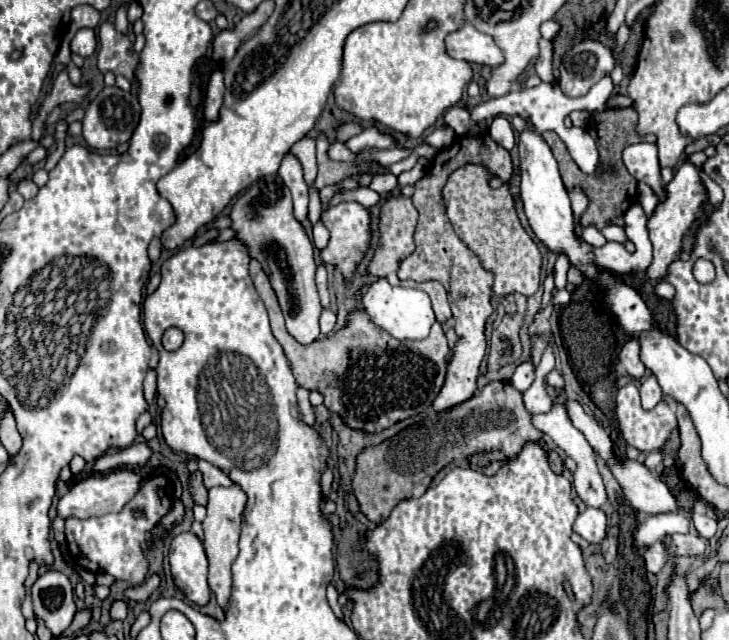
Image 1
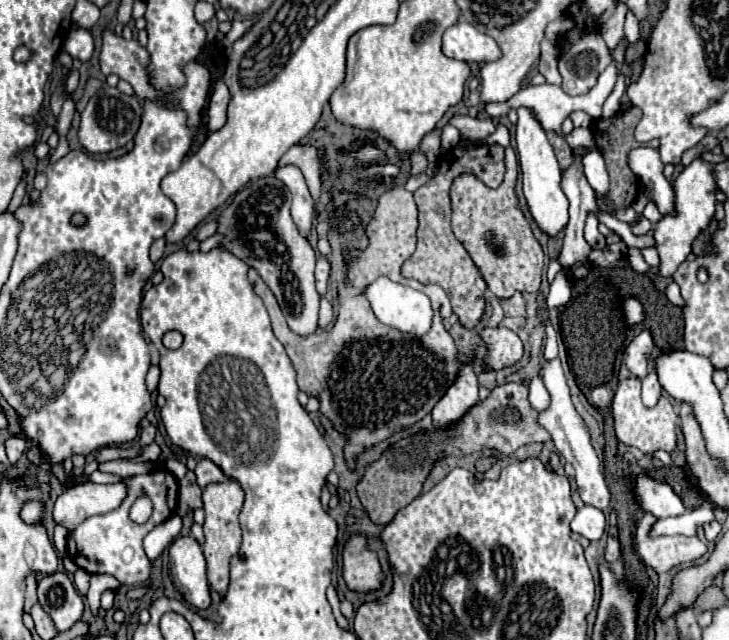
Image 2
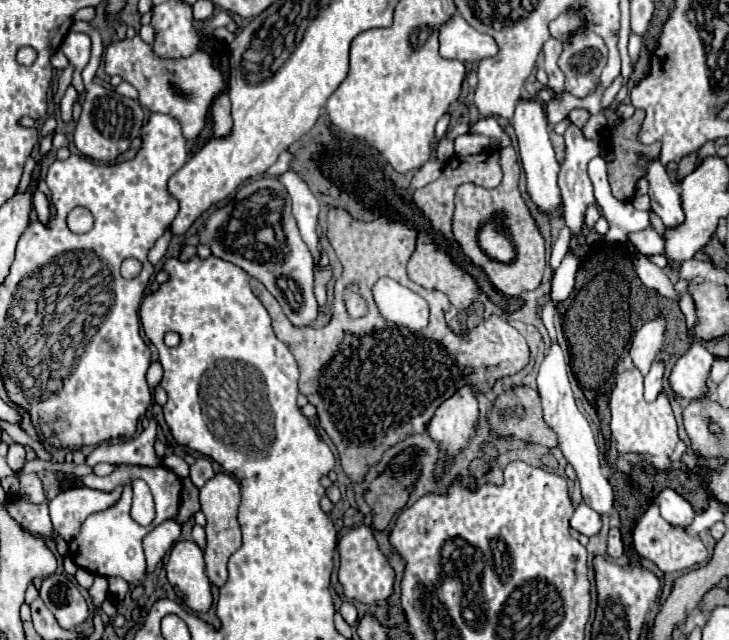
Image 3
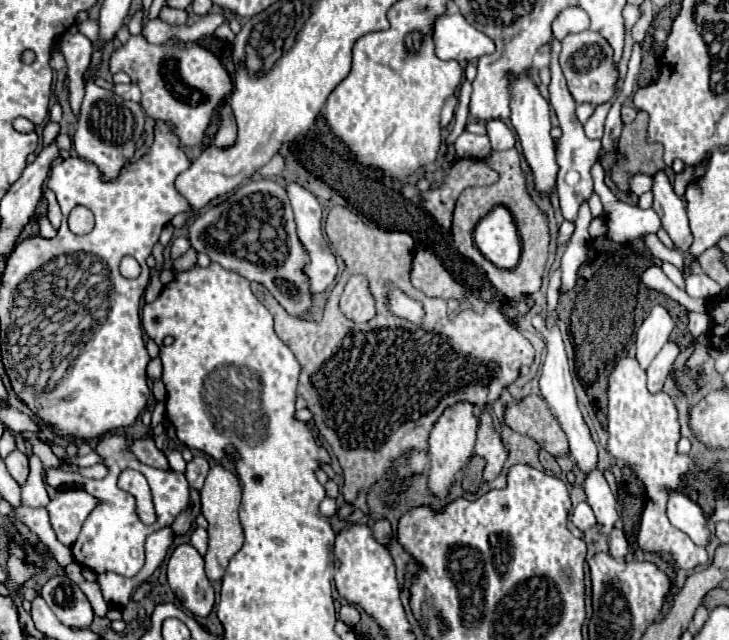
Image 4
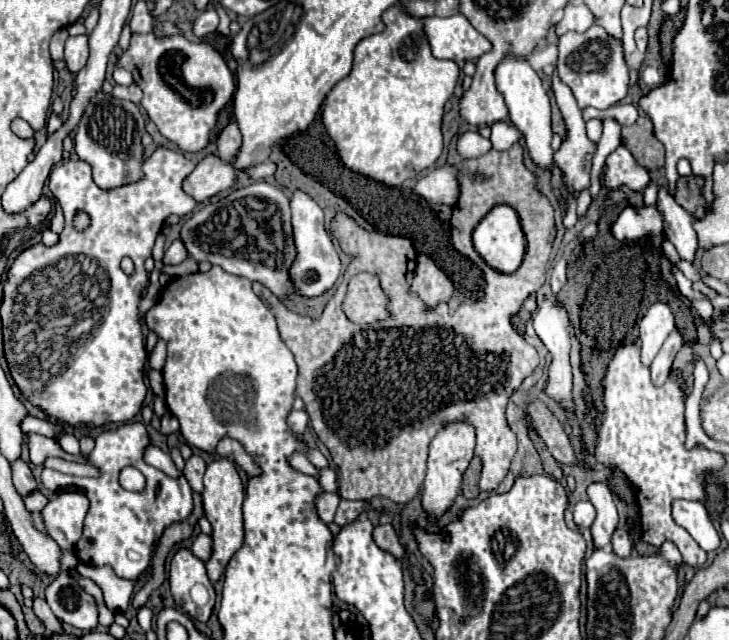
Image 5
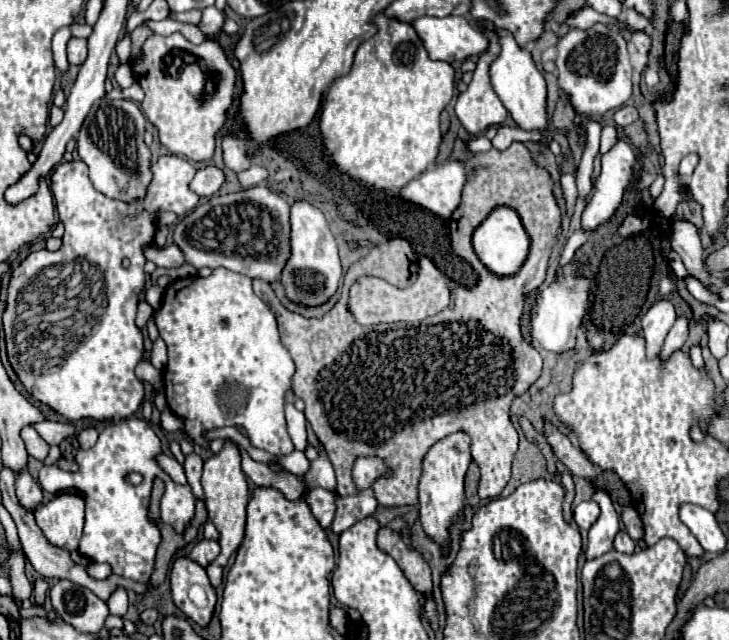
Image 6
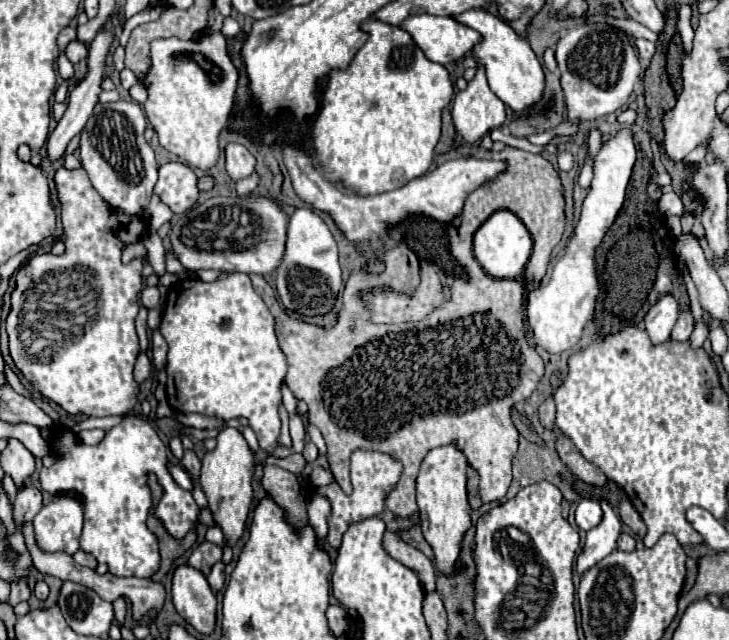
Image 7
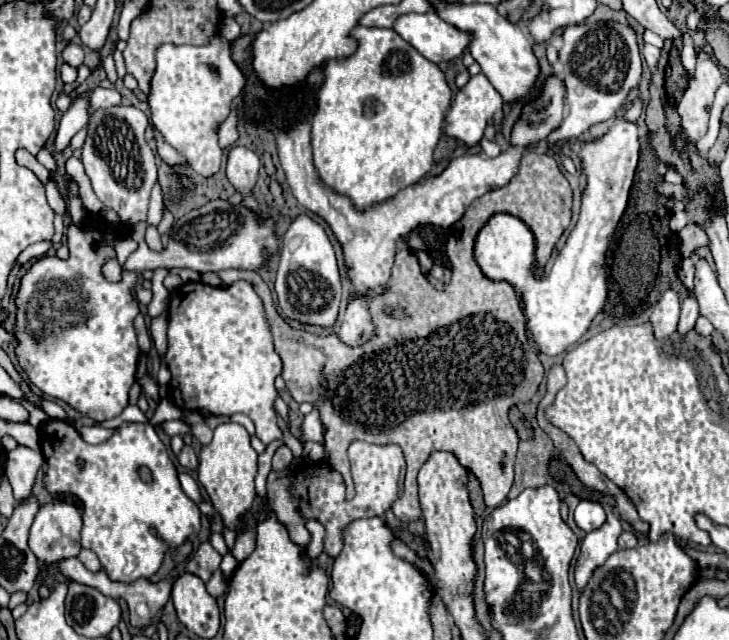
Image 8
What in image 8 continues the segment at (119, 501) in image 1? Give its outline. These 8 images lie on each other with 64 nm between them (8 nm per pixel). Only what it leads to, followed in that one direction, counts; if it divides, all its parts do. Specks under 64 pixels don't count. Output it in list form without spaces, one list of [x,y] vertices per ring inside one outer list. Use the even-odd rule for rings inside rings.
[[[54,500],[50,504],[44,504],[36,518],[34,524],[30,528],[30,538],[28,538],[28,546],[30,550],[36,554],[36,558],[44,560],[46,564],[56,564],[62,558],[70,558],[70,556],[78,556],[80,552],[80,528],[82,528],[82,514],[80,508],[64,502],[64,500]]]

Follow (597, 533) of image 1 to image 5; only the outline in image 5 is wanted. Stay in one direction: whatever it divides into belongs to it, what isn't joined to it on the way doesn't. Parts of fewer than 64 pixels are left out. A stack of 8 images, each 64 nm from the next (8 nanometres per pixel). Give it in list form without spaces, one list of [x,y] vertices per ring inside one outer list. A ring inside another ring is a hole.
[[[588,500],[586,502],[578,502],[574,506],[574,522],[576,522],[578,528],[590,528],[592,522],[594,522],[594,516],[596,516],[596,510]]]

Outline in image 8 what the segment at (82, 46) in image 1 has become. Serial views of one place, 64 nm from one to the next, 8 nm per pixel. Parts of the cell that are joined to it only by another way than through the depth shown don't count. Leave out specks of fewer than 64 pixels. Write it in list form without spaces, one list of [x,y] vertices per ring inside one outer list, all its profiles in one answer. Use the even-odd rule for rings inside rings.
[[[70,42],[70,44],[64,48],[62,58],[64,58],[64,62],[68,62],[70,66],[78,68],[78,66],[82,64],[82,60],[84,60],[84,50],[82,50],[82,46],[78,46],[78,44],[72,44],[72,42]]]

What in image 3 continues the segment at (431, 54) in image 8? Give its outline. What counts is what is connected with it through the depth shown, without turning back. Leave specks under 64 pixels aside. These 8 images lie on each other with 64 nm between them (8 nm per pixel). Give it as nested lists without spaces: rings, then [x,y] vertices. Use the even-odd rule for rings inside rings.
[[[460,14],[440,28],[440,54],[460,62],[480,62],[496,56],[498,48],[492,36],[472,28]]]

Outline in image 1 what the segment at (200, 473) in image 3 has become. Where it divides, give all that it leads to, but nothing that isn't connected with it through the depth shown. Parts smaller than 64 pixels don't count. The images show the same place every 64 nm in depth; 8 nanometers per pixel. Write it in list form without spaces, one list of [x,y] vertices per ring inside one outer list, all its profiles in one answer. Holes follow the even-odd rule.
[[[198,460],[198,466],[200,466],[200,472],[204,474],[204,486],[206,486],[206,488],[230,486],[230,484],[232,484],[232,480],[230,480],[222,470],[218,470],[216,466],[212,466],[210,462]]]

